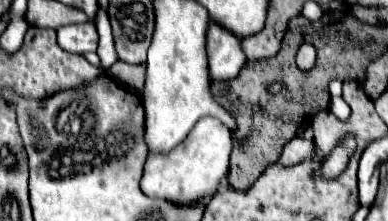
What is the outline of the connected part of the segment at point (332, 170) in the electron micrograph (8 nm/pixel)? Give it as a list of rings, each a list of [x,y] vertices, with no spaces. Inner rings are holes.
[[[345,138],[345,140],[341,142],[341,146],[337,146],[337,150],[333,150],[333,154],[331,154],[331,156],[325,160],[325,164],[323,164],[323,174],[325,174],[325,178],[335,178],[335,176],[347,166],[349,156],[351,156],[351,152],[353,152],[353,146],[355,146],[353,138]]]

